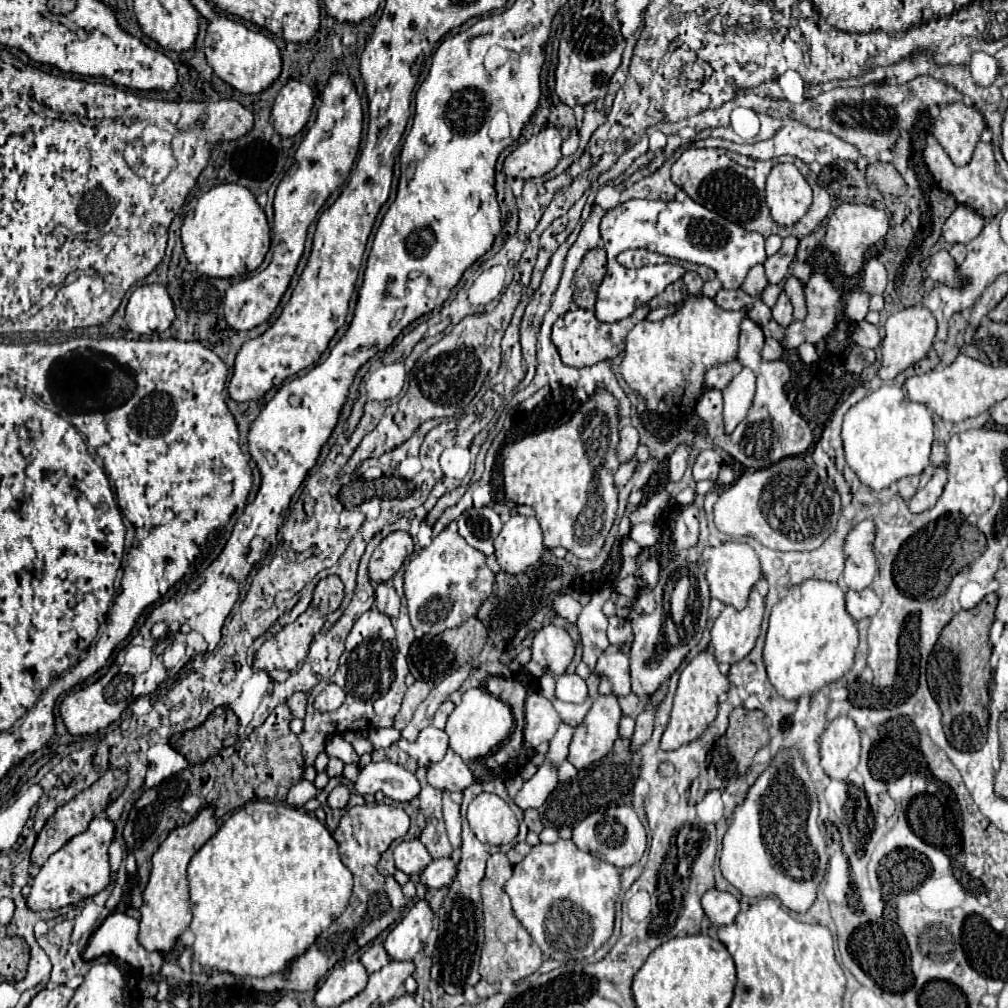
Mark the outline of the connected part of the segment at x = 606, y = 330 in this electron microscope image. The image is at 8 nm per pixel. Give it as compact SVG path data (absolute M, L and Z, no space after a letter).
M575 308L569 310L567 314L563 314L555 324L553 324L553 334L551 340L559 350L561 360L567 366L575 366L575 368L583 368L583 366L593 366L601 360L607 358L615 358L617 354L621 354L625 350L625 336L641 319L646 318L644 308L638 308L631 316L619 322L599 322L595 318L593 310L583 310L583 308Z

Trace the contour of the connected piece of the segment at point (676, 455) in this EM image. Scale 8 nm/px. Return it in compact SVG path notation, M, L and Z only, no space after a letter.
M679 446L671 456L669 456L669 480L679 482L683 478L683 472L687 468L689 452L685 446Z

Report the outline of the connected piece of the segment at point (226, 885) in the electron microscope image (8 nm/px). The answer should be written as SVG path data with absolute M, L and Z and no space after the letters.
M249 802L245 804L241 810L233 812L217 830L217 834L191 858L189 864L189 888L191 888L191 930L195 934L195 942L193 942L193 958L209 970L221 970L221 972L231 972L233 976L255 976L255 978L265 978L271 974L279 974L283 972L291 960L295 960L297 956L301 956L313 942L315 938L327 930L333 920L339 918L339 914L343 914L343 910L349 904L351 898L351 890L353 890L353 876L351 872L343 866L339 852L337 852L337 842L333 840L331 832L309 812L287 806L287 804L279 804L279 802Z

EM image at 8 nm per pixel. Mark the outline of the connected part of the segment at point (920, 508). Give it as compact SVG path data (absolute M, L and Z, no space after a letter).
M935 466L931 470L931 478L929 482L917 490L917 494L909 500L909 508L911 512L925 512L929 508L935 506L935 502L939 500L945 484L947 484L947 478L949 478L949 472L947 472L947 466Z

